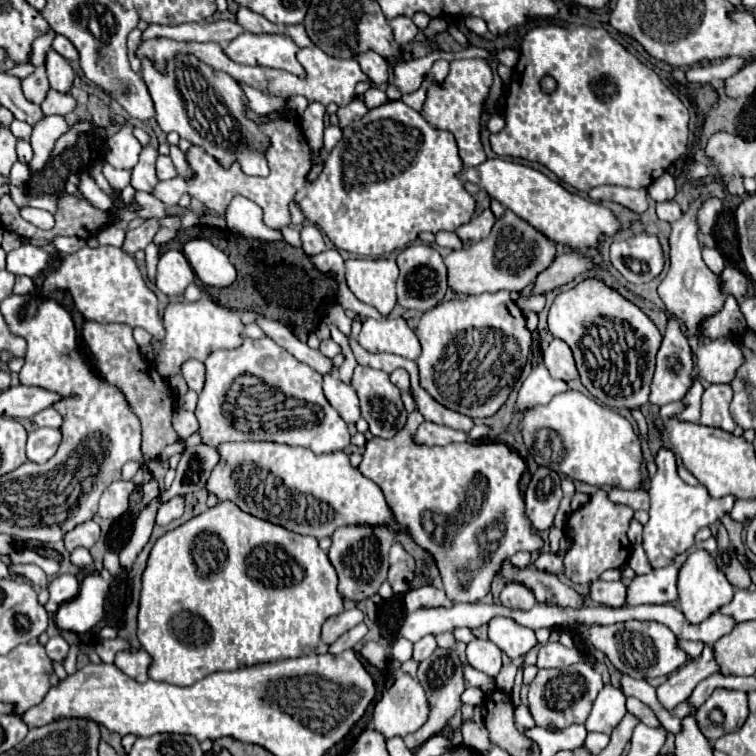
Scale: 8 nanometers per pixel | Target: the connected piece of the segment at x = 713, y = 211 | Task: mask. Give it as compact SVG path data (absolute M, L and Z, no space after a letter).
M708 196L708 198L702 202L702 206L700 206L700 210L698 210L698 224L700 224L700 228L702 228L704 234L708 234L708 232L712 230L712 226L714 226L714 222L716 222L716 216L718 216L720 210L722 210L722 200L720 200L720 198Z

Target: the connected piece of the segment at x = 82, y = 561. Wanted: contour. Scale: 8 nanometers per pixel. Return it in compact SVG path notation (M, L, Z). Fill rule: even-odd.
M76 548L76 550L70 554L70 560L72 560L72 564L76 564L76 566L80 566L80 568L92 564L92 556L90 556L90 552L88 552L86 548Z

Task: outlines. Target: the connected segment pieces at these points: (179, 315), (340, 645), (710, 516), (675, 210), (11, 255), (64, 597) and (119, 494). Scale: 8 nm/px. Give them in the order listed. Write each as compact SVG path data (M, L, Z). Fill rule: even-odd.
M208 296L200 298L198 302L172 302L164 310L164 328L166 338L162 344L162 352L156 358L156 368L162 372L164 378L170 378L178 372L178 366L188 358L206 360L206 356L218 348L236 348L242 344L242 330L244 324L240 322L240 312L218 306Z
M364 624L354 626L350 632L346 632L344 636L340 636L334 644L330 644L328 654L342 654L344 650L358 646L358 644L362 642L362 638L366 636L366 632L368 632L368 630L366 630L366 626L364 626Z
M660 448L656 454L656 466L658 472L650 478L650 520L644 526L644 550L650 558L652 568L662 568L672 564L672 558L686 548L694 544L694 534L704 528L712 526L722 518L722 514L728 514L734 506L732 496L724 498L710 498L706 488L702 484L698 486L688 486L686 482L680 480L676 472L676 456L672 448Z
M670 200L670 202L660 202L660 204L656 204L656 214L658 214L658 218L660 218L660 220L666 220L666 222L670 222L670 224L682 218L680 206L678 206L678 204L674 202L674 200Z
M22 244L6 254L6 270L16 276L38 276L48 264L50 256L32 244Z
M60 574L48 584L48 592L50 592L50 598L44 608L54 614L60 604L72 600L78 594L78 580L72 574Z
M124 480L110 484L100 498L98 516L112 518L112 520L120 518L128 508L128 498L134 492L134 488L136 488L134 482L124 482Z

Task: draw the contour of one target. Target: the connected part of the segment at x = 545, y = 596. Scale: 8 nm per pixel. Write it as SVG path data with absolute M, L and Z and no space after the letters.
M504 560L498 576L502 576L506 582L516 582L526 586L528 590L534 592L536 602L544 604L554 604L560 608L582 608L584 606L584 596L576 592L572 586L564 584L556 574L538 570L534 566L524 566L518 568L510 560Z

